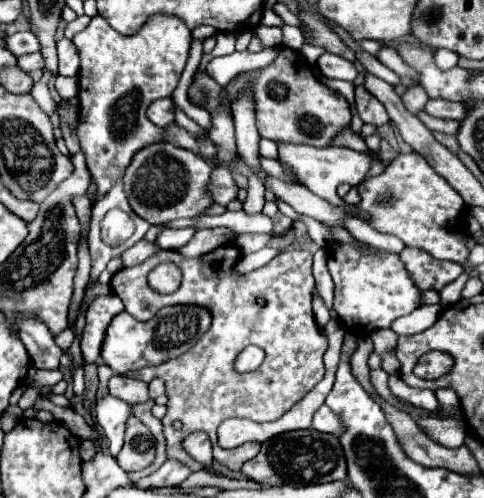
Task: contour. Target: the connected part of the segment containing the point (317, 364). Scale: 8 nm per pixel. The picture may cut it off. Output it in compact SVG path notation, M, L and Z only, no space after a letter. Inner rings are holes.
M222 245L200 257L184 257L180 251L160 251L156 257L148 257L148 261L140 265L120 269L110 281L112 291L122 299L126 311L138 321L148 321L162 307L178 303L202 305L214 315L212 327L204 333L204 339L180 357L158 366L138 369L136 373L122 373L144 383L150 383L154 377L164 381L168 411L162 425L172 423L174 419L184 423L184 431L164 429L166 453L170 459L186 463L192 471L200 471L204 465L184 453L184 437L194 431L204 431L212 441L214 461L230 471L242 471L244 461L250 461L250 457L260 453L260 443L244 443L234 449L222 449L216 441L218 425L230 417L246 417L258 423L276 421L324 377L322 355L328 347L328 339L320 335L312 313L312 253L290 249L290 253L280 253L268 265L254 269L248 275L236 273L234 267L238 259L240 249L234 245ZM166 259L174 261L182 269L182 285L172 295L152 291L146 279L150 269ZM258 297L264 299L264 305L258 303ZM248 345L262 347L266 357L256 371L238 373L234 369L234 361Z

